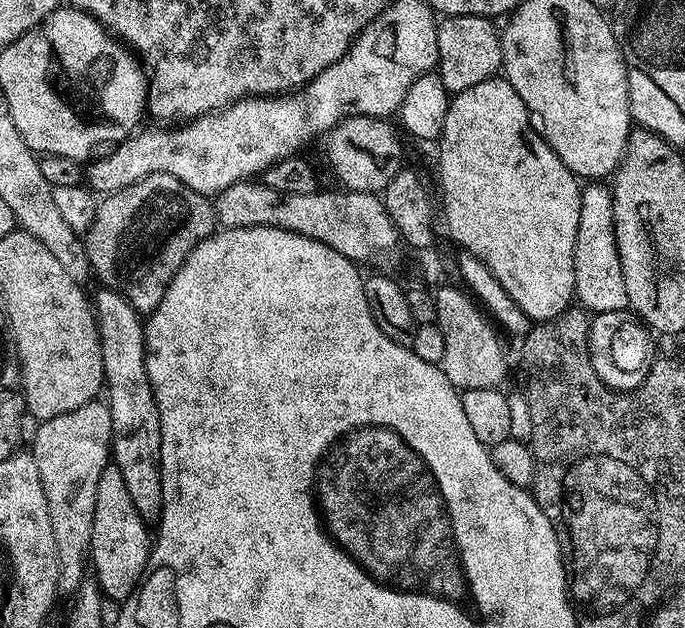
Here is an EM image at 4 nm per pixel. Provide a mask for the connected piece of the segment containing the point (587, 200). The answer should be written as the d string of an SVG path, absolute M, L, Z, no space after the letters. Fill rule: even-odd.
M588 182L580 190L578 238L574 242L574 286L575 299L581 300L589 313L622 312L628 308L626 282L622 278L622 262L616 245L614 198L611 187L604 182Z

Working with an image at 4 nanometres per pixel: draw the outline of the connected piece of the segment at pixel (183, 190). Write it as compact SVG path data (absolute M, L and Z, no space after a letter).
M150 174L122 190L107 193L97 203L92 225L82 239L92 267L91 275L95 279L97 276L103 287L120 292L136 312L147 314L162 302L174 274L178 274L188 255L217 228L216 209L209 197L190 190L190 186L178 182L178 178L170 174Z

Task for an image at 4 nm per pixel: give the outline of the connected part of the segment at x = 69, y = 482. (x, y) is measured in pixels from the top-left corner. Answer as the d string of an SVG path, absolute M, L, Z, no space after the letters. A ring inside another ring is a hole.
M93 402L70 410L70 414L58 414L58 418L41 420L35 425L36 433L31 433L30 455L38 466L38 478L42 478L42 490L46 494L46 506L50 510L50 526L54 530L54 546L58 550L57 593L61 597L72 596L84 580L84 564L89 563L94 530L94 497L98 494L98 477L110 462L112 451L112 423L107 403Z

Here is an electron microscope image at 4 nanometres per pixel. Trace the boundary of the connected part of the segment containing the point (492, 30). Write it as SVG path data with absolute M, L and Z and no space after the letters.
M446 16L437 23L438 74L449 94L470 90L501 71L500 32L492 24L487 16Z

